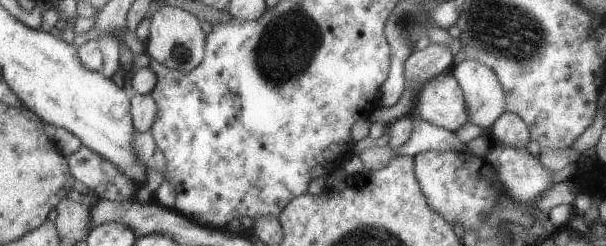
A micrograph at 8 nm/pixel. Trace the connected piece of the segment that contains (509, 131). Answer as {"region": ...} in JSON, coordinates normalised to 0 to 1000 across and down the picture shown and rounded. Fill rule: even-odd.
{"region":[[[833,451],[814,504],[809,549],[840,593],[870,593],[876,573],[866,492],[847,455]]]}

